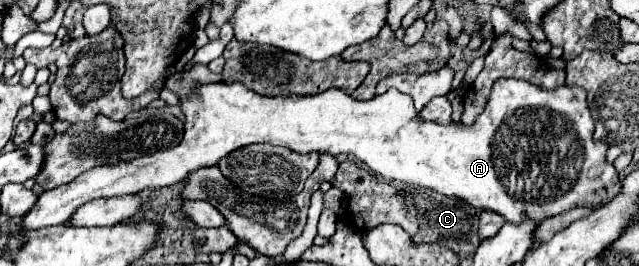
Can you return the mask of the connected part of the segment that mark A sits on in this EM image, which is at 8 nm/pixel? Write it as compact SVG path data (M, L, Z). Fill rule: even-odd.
M500 78L492 88L486 110L476 118L472 126L440 126L436 122L426 122L416 114L412 98L396 88L390 88L388 92L374 96L368 102L360 102L338 88L330 88L310 96L260 96L238 82L218 82L200 86L192 98L180 98L180 102L182 112L186 116L186 134L176 148L168 152L154 152L132 162L120 162L116 166L98 166L88 170L86 174L80 174L70 184L62 184L58 188L42 192L32 210L20 218L18 238L22 238L26 230L40 230L46 226L64 224L74 214L74 210L78 210L78 206L90 200L136 194L146 188L160 188L182 182L194 170L216 166L230 152L254 142L268 142L272 146L284 146L302 154L354 154L372 172L388 180L410 182L424 188L432 188L444 196L462 198L476 208L502 214L508 222L520 222L522 214L540 220L576 206L600 208L620 192L618 172L612 164L606 162L608 146L604 142L592 140L594 120L586 106L586 94L580 88L562 86L558 90L548 92L526 80ZM424 164L432 164L432 178L424 174Z

